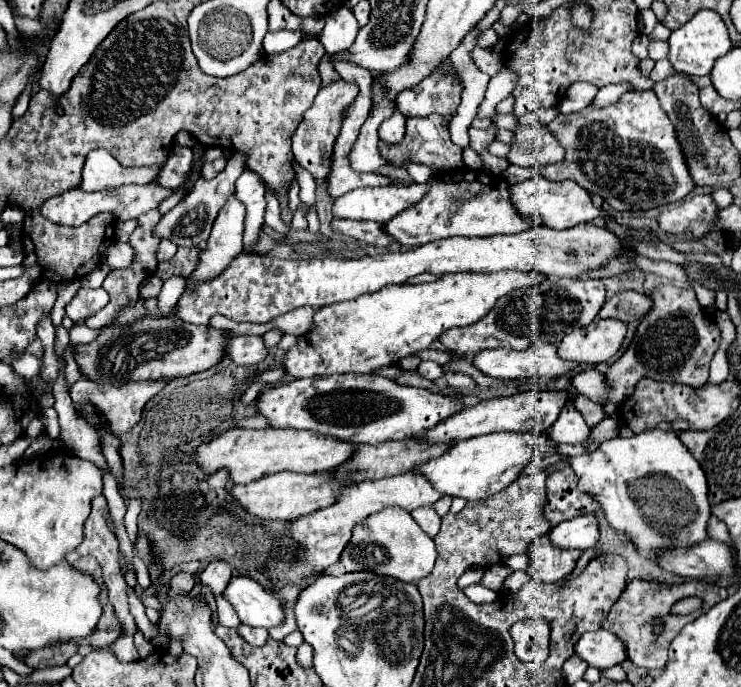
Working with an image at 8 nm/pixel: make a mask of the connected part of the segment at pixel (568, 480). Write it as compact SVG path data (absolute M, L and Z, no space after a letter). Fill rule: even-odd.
M561 469L547 479L547 503L543 515L551 525L557 525L567 519L581 517L585 513L593 513L599 505L591 495L579 493L575 489L577 475L573 469Z

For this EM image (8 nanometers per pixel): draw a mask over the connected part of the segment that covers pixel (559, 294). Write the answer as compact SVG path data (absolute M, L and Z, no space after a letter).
M549 277L545 285L533 285L527 289L517 289L497 301L497 305L475 325L455 327L441 335L441 343L445 349L471 357L473 353L481 353L485 349L509 347L509 349L525 349L533 341L549 341L559 345L561 339L573 329L581 329L589 325L599 309L605 303L605 287L601 279L587 281L571 281L571 279L555 279Z

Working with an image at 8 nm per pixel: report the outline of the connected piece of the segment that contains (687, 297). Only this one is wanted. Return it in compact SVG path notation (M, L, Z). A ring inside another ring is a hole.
M661 285L651 293L653 309L643 317L637 333L621 359L617 359L605 373L611 393L609 403L619 405L633 393L635 383L641 377L657 381L673 381L699 389L709 379L709 363L719 347L719 327L713 315L709 315L695 297L693 289L679 289Z

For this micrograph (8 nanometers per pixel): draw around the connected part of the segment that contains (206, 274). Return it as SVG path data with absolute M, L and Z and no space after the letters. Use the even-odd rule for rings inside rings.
M231 197L213 223L207 247L199 253L197 269L187 279L187 291L195 289L205 281L211 281L211 277L221 275L229 267L233 257L241 253L243 219L245 207L235 197Z

